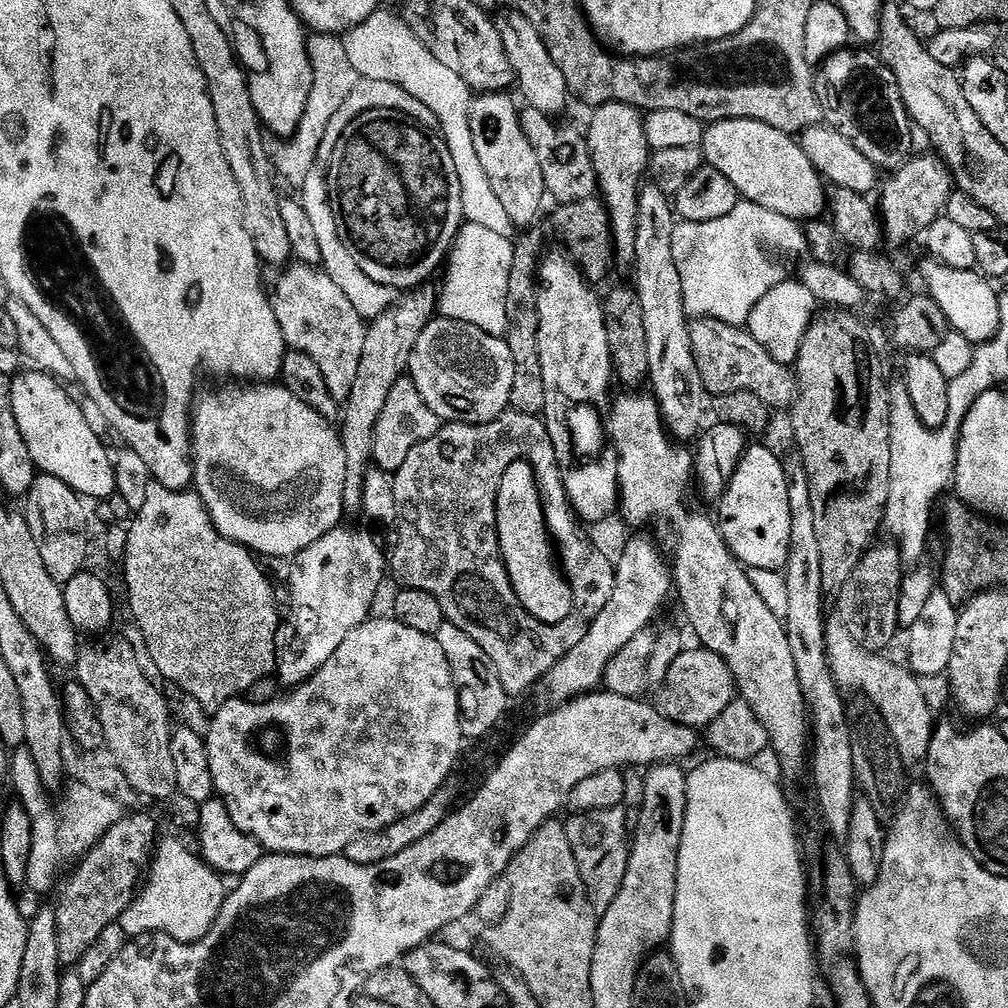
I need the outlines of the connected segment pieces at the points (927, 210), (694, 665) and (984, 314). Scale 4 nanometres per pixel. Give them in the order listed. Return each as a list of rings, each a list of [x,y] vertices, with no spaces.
[[[936,154],[913,155],[905,160],[901,168],[887,177],[888,181],[883,181],[882,191],[879,193],[880,204],[878,200],[878,219],[882,225],[882,236],[885,241],[892,244],[908,244],[912,239],[919,237],[923,232],[941,216],[945,215],[948,199],[954,190],[954,181],[952,172],[948,165]]]
[[[697,647],[697,652],[686,650],[670,666],[670,674],[666,674],[664,683],[659,685],[660,701],[658,707],[666,718],[676,724],[697,730],[707,729],[730,706],[732,700],[737,699],[736,679],[732,676],[730,666],[718,654],[708,651],[707,648]]]
[[[925,259],[920,268],[920,276],[924,279],[927,295],[934,298],[934,302],[946,314],[948,327],[953,332],[962,334],[973,346],[986,343],[1000,330],[1000,298],[998,292],[979,271],[954,270],[945,264],[938,264],[935,260]]]

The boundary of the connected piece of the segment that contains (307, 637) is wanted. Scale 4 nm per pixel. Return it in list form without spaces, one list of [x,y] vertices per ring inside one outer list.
[[[341,526],[330,530],[318,538],[306,550],[302,550],[291,561],[292,573],[286,581],[292,613],[281,623],[276,631],[276,670],[275,679],[279,680],[285,689],[291,690],[304,684],[326,661],[338,651],[338,646],[346,642],[346,634],[358,626],[362,626],[373,615],[372,603],[384,584],[386,576],[386,552],[380,549],[380,544],[368,532],[359,532],[356,528]]]

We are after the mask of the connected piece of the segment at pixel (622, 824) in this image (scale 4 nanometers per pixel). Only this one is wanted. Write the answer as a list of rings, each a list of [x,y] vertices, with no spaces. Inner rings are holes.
[[[618,807],[610,810],[577,812],[569,815],[567,817],[569,820],[566,820],[570,850],[574,850],[574,862],[578,862],[578,874],[582,874],[590,906],[594,906],[597,914],[610,910],[610,902],[614,902],[618,890],[622,890],[622,878],[626,878],[630,847],[630,831],[627,828],[626,816],[627,812]]]

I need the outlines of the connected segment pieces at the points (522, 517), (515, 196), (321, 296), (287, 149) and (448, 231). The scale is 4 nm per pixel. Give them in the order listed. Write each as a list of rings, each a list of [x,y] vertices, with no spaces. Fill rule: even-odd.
[[[524,460],[514,462],[514,466],[502,474],[496,503],[496,529],[500,553],[520,605],[544,624],[562,622],[562,618],[566,618],[572,609],[569,577],[560,573],[561,565],[554,551],[554,541],[548,530],[548,521],[544,519],[540,494],[536,491],[536,475]]]
[[[486,92],[473,99],[470,106],[470,138],[474,140],[474,150],[482,162],[482,170],[490,180],[490,190],[494,190],[512,225],[520,229],[539,218],[546,193],[542,166],[538,166],[534,146],[530,146],[526,134],[522,134],[521,109],[516,108],[510,97],[502,92]]]
[[[292,262],[281,272],[284,273],[277,278],[276,285],[273,288],[271,285],[270,299],[285,345],[293,352],[306,353],[318,365],[318,370],[322,370],[322,378],[326,378],[330,394],[334,394],[336,400],[348,400],[350,390],[354,390],[354,377],[358,375],[358,362],[362,362],[362,345],[366,343],[368,333],[366,321],[358,314],[358,310],[354,310],[346,294],[342,294],[338,285],[330,282],[328,275],[319,267]]]
[[[313,33],[306,41],[307,56],[311,62],[312,85],[308,89],[306,108],[303,118],[296,127],[296,132],[289,138],[275,141],[269,149],[269,159],[273,171],[288,181],[291,189],[298,190],[310,169],[318,162],[317,154],[323,135],[326,134],[327,124],[334,118],[335,112],[346,102],[347,95],[359,83],[360,77],[354,66],[351,65],[350,56],[346,52],[344,41],[337,35]]]
[[[374,110],[346,126],[346,134],[338,138],[334,158],[327,170],[338,238],[342,238],[354,262],[358,262],[358,270],[382,286],[401,290],[415,290],[431,281],[428,279],[435,274],[439,264],[441,267],[445,263],[460,233],[460,226],[465,223],[458,170],[454,170],[454,158],[450,158],[450,150],[443,139],[413,124],[400,112]]]

